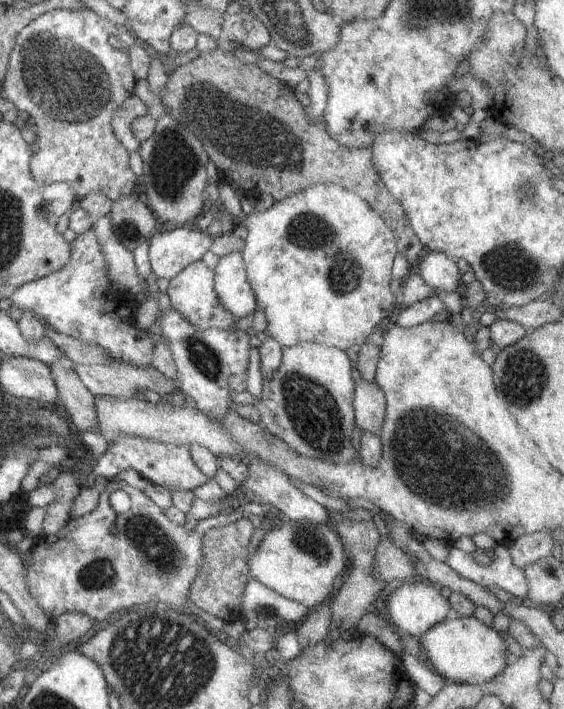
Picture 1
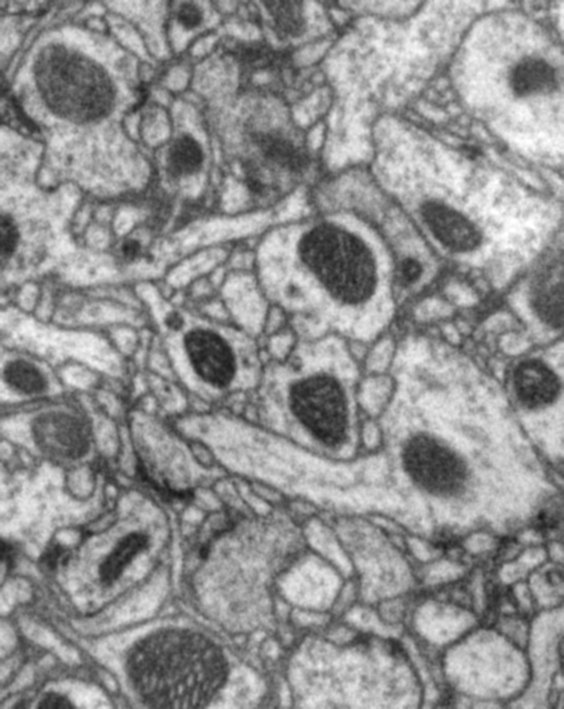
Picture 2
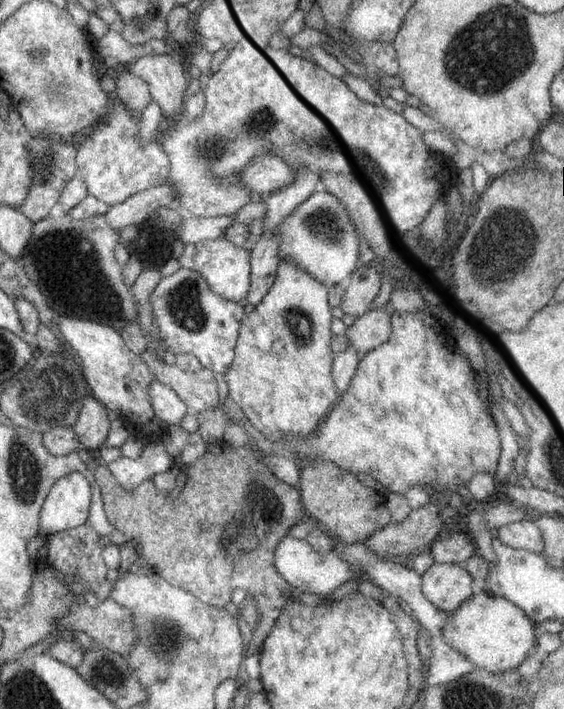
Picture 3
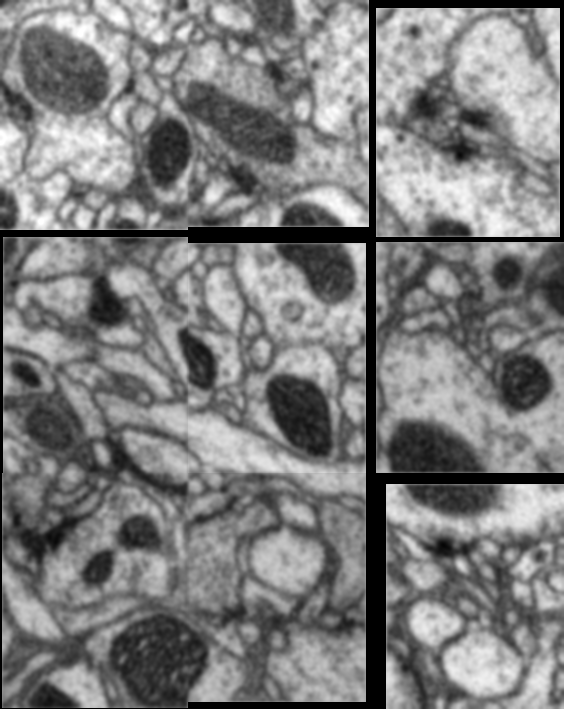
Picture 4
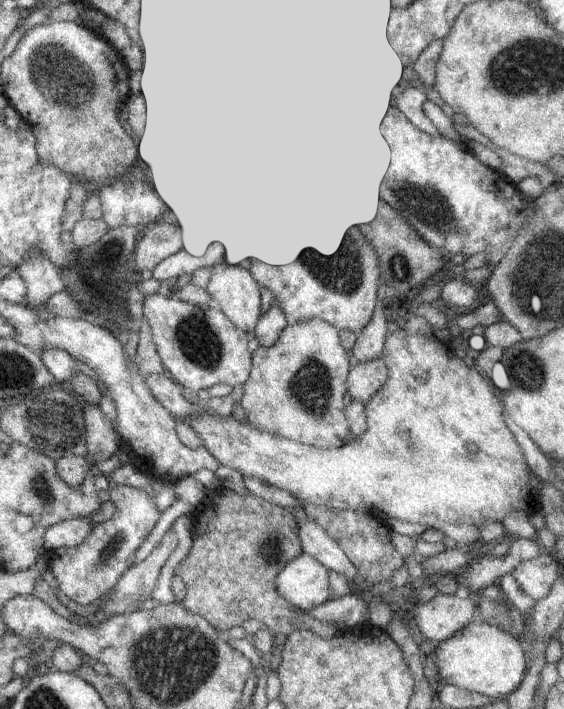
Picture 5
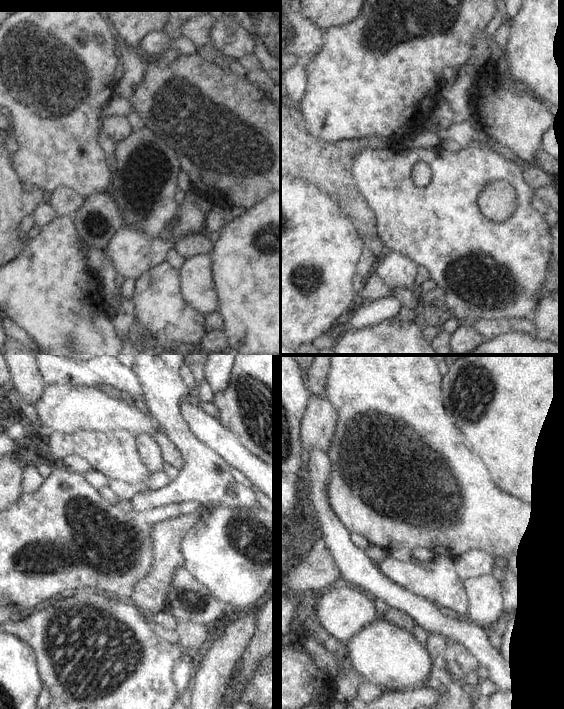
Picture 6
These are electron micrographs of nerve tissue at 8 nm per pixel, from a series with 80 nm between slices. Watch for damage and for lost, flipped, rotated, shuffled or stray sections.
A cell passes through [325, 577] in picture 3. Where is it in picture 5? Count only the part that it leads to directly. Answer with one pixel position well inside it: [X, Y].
[304, 583]

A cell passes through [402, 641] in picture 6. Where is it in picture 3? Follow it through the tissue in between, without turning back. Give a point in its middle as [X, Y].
[493, 633]

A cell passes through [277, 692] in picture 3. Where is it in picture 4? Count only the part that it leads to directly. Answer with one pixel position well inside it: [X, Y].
[327, 675]

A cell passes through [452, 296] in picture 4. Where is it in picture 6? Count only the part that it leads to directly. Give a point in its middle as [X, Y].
[399, 272]

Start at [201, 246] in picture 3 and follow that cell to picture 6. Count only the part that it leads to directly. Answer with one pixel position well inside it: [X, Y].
[198, 289]

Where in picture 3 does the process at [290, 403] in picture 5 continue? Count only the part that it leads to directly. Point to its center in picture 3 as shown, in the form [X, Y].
[282, 371]

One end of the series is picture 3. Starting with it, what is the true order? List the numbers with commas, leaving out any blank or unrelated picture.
3, 5, 2, 4, 1, 6

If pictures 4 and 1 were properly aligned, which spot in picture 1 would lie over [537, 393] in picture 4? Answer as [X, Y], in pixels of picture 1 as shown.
[537, 388]

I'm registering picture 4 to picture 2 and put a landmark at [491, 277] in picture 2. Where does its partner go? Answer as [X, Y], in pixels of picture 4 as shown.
[481, 274]

